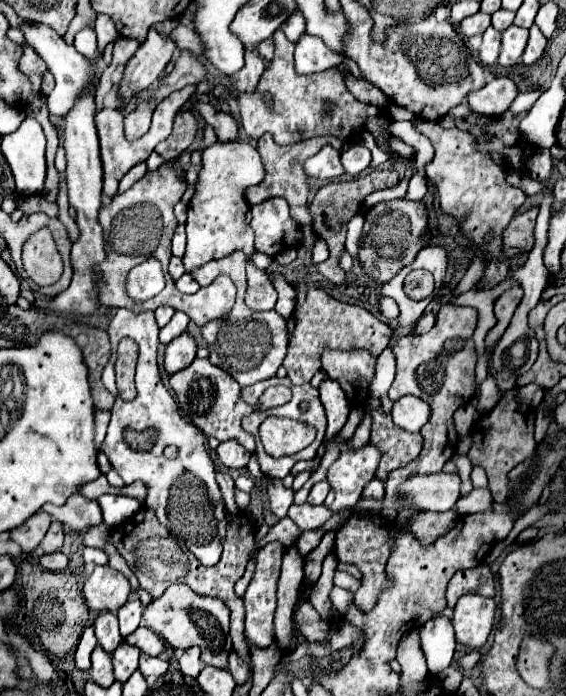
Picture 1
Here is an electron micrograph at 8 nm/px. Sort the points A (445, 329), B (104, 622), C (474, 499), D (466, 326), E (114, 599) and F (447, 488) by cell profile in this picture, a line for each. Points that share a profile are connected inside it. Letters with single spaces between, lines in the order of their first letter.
A D
B
C
E
F

